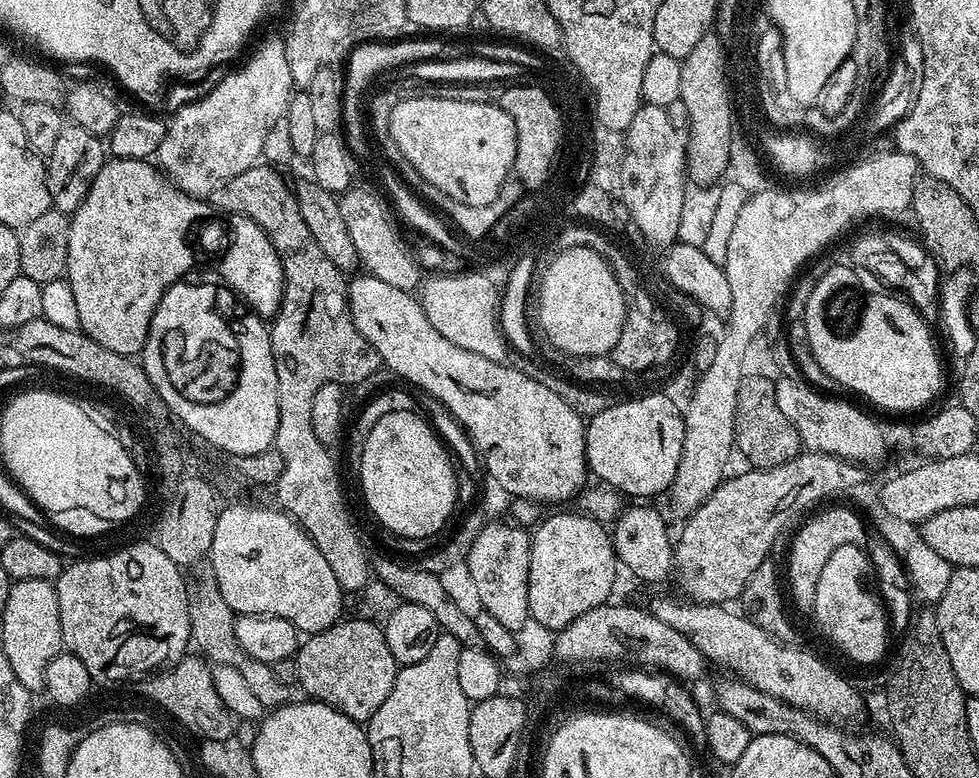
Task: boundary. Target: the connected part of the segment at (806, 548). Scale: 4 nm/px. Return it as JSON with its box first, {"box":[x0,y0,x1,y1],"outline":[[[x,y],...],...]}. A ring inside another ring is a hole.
{"box":[786,507,866,613],"outline":[[[851,507],[848,508],[828,508],[825,512],[810,517],[797,530],[796,537],[791,537],[786,553],[786,560],[788,560],[786,592],[790,600],[792,595],[793,602],[804,612],[811,613],[816,607],[819,578],[822,575],[822,569],[826,566],[826,561],[830,559],[830,554],[834,554],[838,546],[865,543],[866,527],[864,528],[863,522],[860,521],[861,513]]]}

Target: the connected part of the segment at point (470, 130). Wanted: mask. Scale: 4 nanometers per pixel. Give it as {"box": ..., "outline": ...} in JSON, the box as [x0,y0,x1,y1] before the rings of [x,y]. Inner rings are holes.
{"box":[390,94,515,208],"outline":[[[425,94],[408,96],[390,114],[390,134],[426,182],[471,208],[486,206],[498,198],[515,158],[514,122],[499,103],[443,101]]]}

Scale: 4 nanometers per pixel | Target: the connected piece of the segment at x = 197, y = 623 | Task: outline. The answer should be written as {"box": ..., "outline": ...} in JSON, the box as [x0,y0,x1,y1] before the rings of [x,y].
{"box":[186,570,290,710],"outline":[[[204,570],[201,576],[189,575],[186,583],[188,585],[188,613],[192,627],[191,643],[195,647],[197,644],[201,648],[199,651],[213,665],[234,666],[234,670],[238,670],[238,674],[242,674],[246,686],[250,686],[251,692],[258,697],[258,702],[262,702],[265,710],[275,710],[289,703],[290,689],[282,686],[282,682],[278,682],[278,678],[274,678],[272,665],[263,664],[250,658],[250,654],[246,654],[246,650],[242,650],[238,646],[234,634],[236,616],[230,610],[230,606],[226,606],[226,598],[222,598],[222,590],[218,590],[216,575],[210,570]]]}

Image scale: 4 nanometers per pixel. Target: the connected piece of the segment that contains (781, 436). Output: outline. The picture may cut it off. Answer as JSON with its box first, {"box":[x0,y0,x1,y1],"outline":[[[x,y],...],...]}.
{"box":[735,373,803,470],"outline":[[[745,373],[738,386],[735,402],[735,447],[756,470],[777,468],[793,460],[802,450],[803,444],[797,427],[778,407],[776,383],[773,377]]]}

